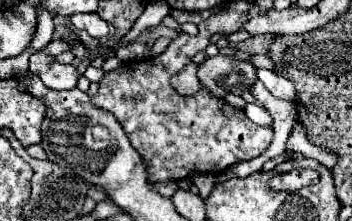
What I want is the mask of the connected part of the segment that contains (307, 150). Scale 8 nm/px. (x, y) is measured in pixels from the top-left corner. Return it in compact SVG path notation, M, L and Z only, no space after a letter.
M295 121L295 127L293 127L291 133L289 133L289 139L287 139L285 149L287 149L287 151L297 151L297 153L301 153L303 157L319 159L319 163L325 163L329 169L335 165L335 155L333 155L333 153L327 155L327 151L323 151L321 147L315 147L313 143L309 143L307 133L305 133L305 129L301 127L299 121Z

